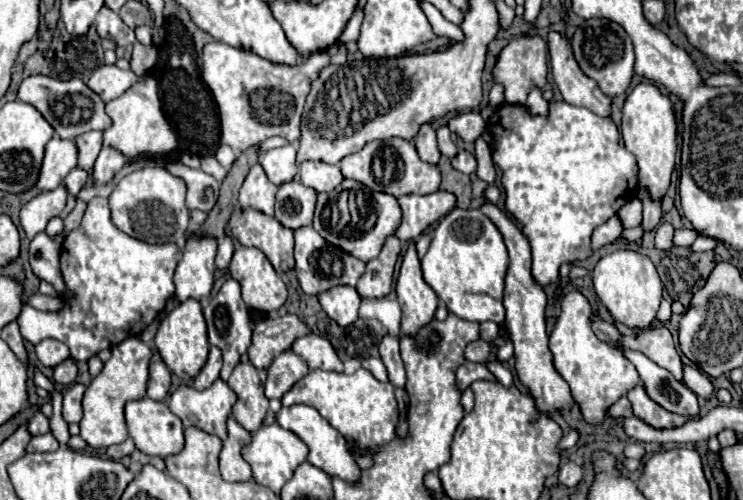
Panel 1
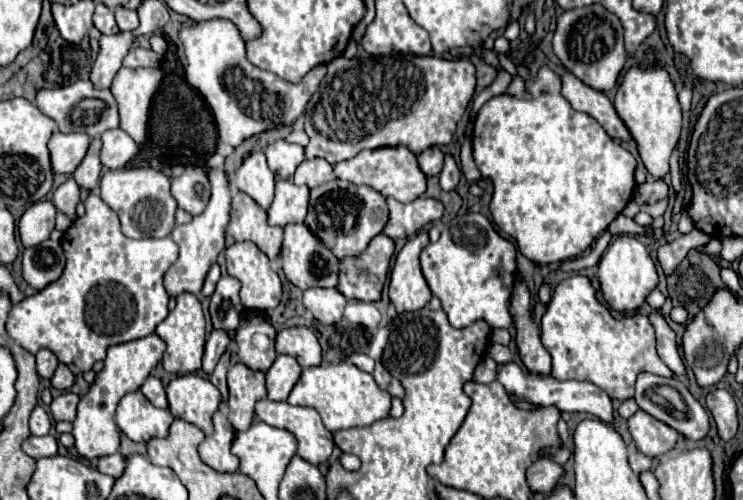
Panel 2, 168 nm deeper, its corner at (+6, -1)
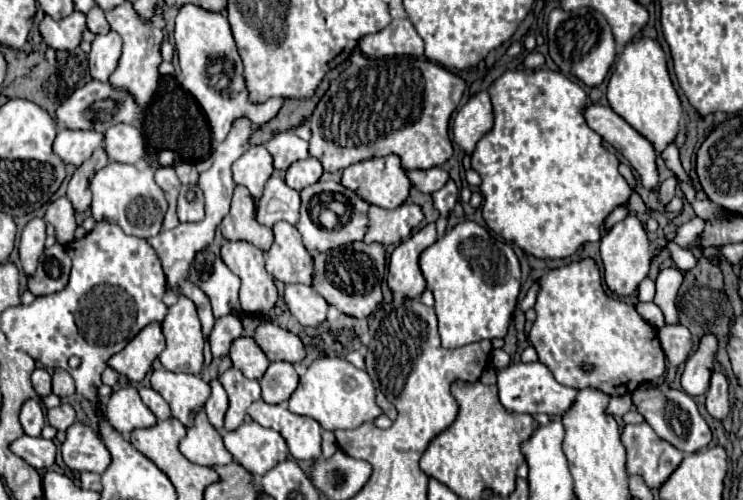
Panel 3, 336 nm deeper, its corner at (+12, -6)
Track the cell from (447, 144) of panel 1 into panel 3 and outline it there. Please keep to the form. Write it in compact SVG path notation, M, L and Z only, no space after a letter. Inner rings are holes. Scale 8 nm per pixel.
M450 179L450 181L444 185L444 189L432 193L432 199L434 199L434 207L436 207L438 213L440 213L440 219L436 221L436 227L438 227L438 235L442 237L444 231L446 231L446 225L448 225L448 217L452 215L454 205L456 205L456 201L458 201L458 187L456 187L456 183Z

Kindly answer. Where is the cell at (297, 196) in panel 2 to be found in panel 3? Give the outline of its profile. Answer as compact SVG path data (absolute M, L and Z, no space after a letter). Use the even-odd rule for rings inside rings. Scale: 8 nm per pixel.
M270 177L266 181L264 195L258 199L256 205L256 217L258 223L272 227L278 221L296 223L298 221L298 209L300 209L300 195L298 191L290 189L284 179Z

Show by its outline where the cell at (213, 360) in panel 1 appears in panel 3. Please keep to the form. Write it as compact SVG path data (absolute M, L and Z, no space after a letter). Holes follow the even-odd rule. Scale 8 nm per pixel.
M224 315L216 321L212 333L210 333L210 349L214 357L222 357L230 351L230 345L234 339L242 335L242 321L236 315Z

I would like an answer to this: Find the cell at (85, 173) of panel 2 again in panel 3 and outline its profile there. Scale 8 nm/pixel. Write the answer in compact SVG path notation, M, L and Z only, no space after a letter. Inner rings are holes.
M104 147L96 149L96 153L92 153L92 157L88 161L84 161L76 173L72 175L70 183L68 183L68 201L72 203L76 213L84 213L90 207L90 179L96 175L98 169L102 169L104 165L108 165L108 155L104 151Z

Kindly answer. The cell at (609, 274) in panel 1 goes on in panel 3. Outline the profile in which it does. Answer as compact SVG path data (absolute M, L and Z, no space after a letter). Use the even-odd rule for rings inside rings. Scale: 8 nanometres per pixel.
M628 213L622 221L618 221L610 233L606 233L602 237L602 245L600 245L600 253L602 253L602 261L604 261L604 279L606 285L618 293L618 295L632 295L636 291L636 287L640 285L640 281L648 275L650 269L650 243L648 243L648 235L644 229L644 223L638 219L638 215Z

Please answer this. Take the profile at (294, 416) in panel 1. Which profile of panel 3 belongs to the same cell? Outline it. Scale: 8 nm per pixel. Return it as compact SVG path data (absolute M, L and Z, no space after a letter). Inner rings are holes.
M264 401L252 403L248 407L248 415L262 427L278 431L284 437L294 459L314 461L322 455L322 427L314 419L296 415L286 405L268 405Z

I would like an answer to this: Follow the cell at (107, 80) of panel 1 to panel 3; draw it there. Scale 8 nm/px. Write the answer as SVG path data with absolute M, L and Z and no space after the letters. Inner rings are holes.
M116 31L96 35L96 39L92 41L92 51L88 55L90 75L98 81L108 81L108 77L118 65L120 53L122 53L122 39Z

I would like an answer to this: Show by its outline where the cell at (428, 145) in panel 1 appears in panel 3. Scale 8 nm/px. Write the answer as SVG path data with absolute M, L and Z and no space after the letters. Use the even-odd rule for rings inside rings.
M436 167L436 169L426 169L426 171L412 171L408 173L408 179L420 193L434 193L442 189L450 177L444 169Z

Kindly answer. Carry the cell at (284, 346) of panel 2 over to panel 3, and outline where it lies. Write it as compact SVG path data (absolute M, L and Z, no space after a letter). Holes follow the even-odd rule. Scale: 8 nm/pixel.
M262 321L254 331L256 345L266 353L270 361L296 363L304 357L304 345L298 335L278 327L272 321Z

